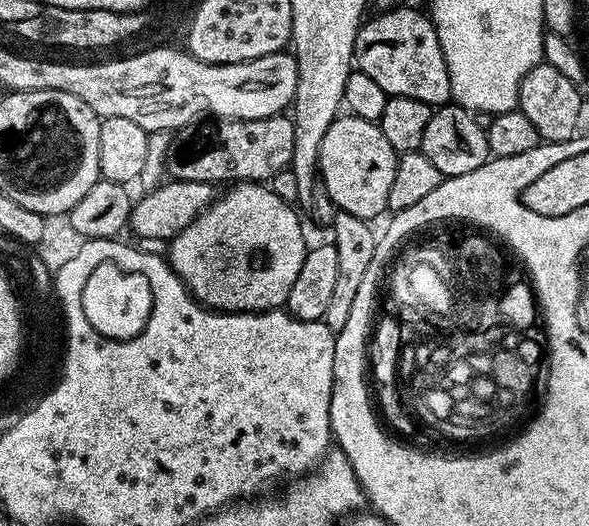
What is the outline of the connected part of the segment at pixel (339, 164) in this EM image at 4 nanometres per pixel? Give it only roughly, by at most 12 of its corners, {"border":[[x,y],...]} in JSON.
{"border":[[338,116],[319,147],[340,212],[388,210],[398,156],[378,122]]}

